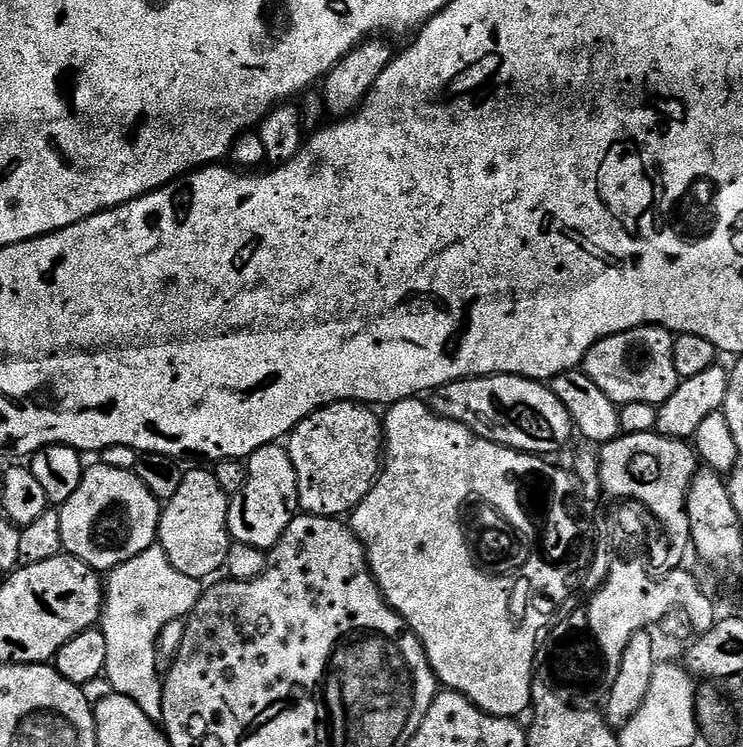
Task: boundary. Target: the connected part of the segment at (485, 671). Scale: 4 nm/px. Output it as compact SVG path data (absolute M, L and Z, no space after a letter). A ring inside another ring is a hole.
M420 398L399 400L397 404L393 404L387 409L388 417L385 415L382 420L386 459L383 461L375 484L372 485L370 494L366 494L366 498L351 513L350 527L356 533L356 537L364 543L364 548L368 552L368 565L372 567L372 575L376 578L376 585L383 592L388 605L406 621L413 634L422 642L424 652L428 655L428 661L432 671L436 674L437 681L445 689L461 692L467 700L473 700L483 712L488 712L491 716L518 718L522 714L522 710L532 707L532 686L538 662L530 662L529 670L528 636L512 636L512 620L506 619L506 582L504 580L495 580L491 584L488 579L480 577L480 565L477 558L467 556L466 549L464 549L461 519L465 505L471 500L471 492L496 488L496 483L512 473L515 473L516 476L530 474L534 470L538 470L538 462L541 457L527 452L515 452L513 448L507 448L505 444L497 444L495 440L487 435L468 428L465 424L459 424L457 420L451 420L448 416L440 415L431 403L424 401L423 404L422 401L423 399Z

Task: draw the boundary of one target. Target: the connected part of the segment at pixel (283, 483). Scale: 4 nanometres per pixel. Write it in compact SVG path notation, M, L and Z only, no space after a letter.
M280 442L254 450L246 463L246 482L242 490L231 497L228 505L228 529L235 543L270 550L282 538L286 526L290 526L290 522L301 511L298 474L287 447Z

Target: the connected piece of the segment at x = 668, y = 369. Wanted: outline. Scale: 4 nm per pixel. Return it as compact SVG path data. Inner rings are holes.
M659 324L631 328L596 343L586 354L582 371L618 406L630 402L659 406L666 402L666 398L670 398L670 394L674 394L682 379L674 366L675 345L673 333Z

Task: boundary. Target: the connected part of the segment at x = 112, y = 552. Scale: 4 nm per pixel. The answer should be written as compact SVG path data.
M96 462L93 468L92 465L85 467L78 490L70 494L65 504L59 505L58 511L62 518L64 552L86 562L101 574L107 574L122 566L122 562L130 562L130 558L138 558L142 550L157 543L160 535L161 501L157 500L154 494L150 494L148 487L136 477L135 471L118 470L114 466L106 466L103 462Z

